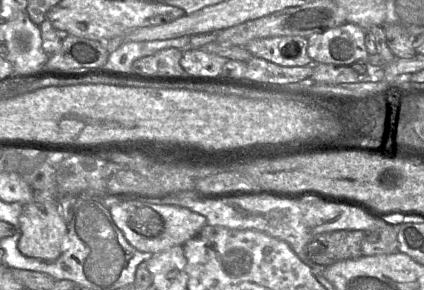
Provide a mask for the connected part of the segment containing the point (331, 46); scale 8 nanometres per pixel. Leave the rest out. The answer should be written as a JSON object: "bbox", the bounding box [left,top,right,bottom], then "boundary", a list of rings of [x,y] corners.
{"bbox":[307,23,369,66],"boundary":[[[352,23],[314,33],[307,37],[307,54],[313,63],[335,66],[366,62],[369,53],[364,43],[365,33],[364,29]]]}

